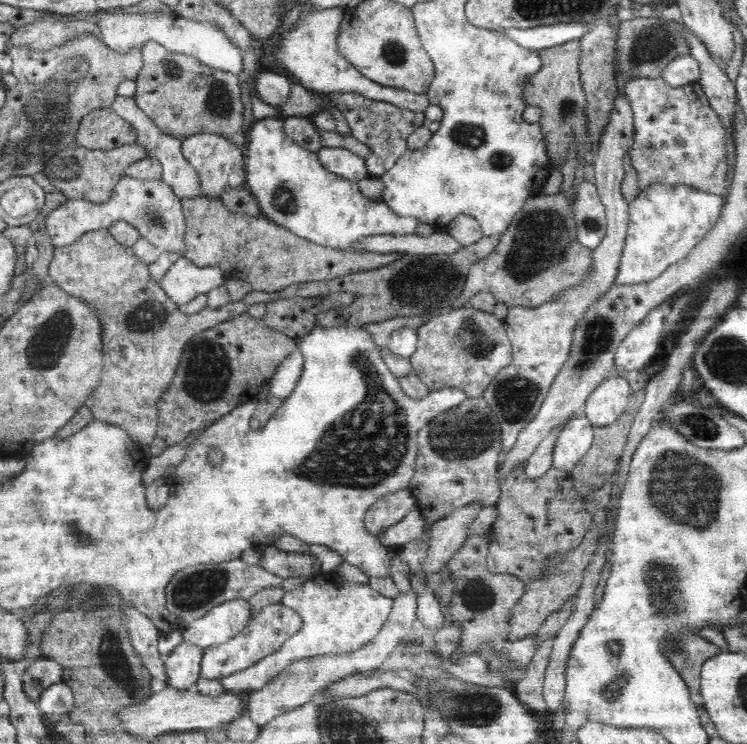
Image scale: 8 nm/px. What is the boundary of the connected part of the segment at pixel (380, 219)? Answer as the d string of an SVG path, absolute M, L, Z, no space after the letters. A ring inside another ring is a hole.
M280 116L265 117L252 124L250 140L247 145L248 162L245 164L246 188L254 195L262 216L266 216L278 226L283 226L290 232L305 238L310 242L340 250L362 252L355 244L368 235L412 235L416 234L418 219L401 217L394 213L386 201L374 201L362 195L358 181L342 179L320 163L318 153L297 145L288 138L284 131L284 118Z

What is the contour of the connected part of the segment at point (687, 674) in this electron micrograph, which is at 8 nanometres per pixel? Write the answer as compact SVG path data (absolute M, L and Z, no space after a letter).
M682 633L669 634L660 650L690 686L692 696L701 694L701 666L720 648L698 634Z

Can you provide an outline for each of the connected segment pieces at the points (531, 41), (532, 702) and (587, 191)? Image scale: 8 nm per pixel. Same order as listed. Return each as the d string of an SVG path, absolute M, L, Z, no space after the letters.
M582 21L540 25L529 29L502 28L502 33L524 48L539 51L566 44L570 40L580 40L590 30Z
M553 640L542 642L534 653L532 662L526 668L526 674L522 680L514 684L514 693L517 699L530 709L538 717L547 710L547 704L543 697L545 672L553 652Z
M590 175L578 186L574 202L574 221L576 221L578 241L590 250L594 250L606 236L605 206Z

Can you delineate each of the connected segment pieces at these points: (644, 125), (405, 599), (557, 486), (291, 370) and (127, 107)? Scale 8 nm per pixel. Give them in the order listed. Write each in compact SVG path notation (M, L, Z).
M660 76L630 77L625 94L633 110L635 137L628 155L637 170L640 191L653 182L690 185L713 195L728 194L728 137L700 82L674 88Z
M410 588L404 594L399 592L398 596L393 599L393 609L388 620L370 644L362 646L356 652L348 652L348 654L320 654L320 656L314 656L311 659L300 658L300 660L292 662L270 684L266 684L260 690L255 690L250 695L247 703L247 714L258 726L266 726L276 716L315 700L329 684L338 682L341 678L352 673L367 673L380 668L382 662L388 658L388 654L394 652L401 640L410 637L417 628L417 598L414 589Z
M524 460L518 468L514 468L501 484L501 491L497 507L497 519L493 522L489 532L491 542L487 556L488 570L494 574L512 574L525 583L543 575L543 568L547 558L552 553L578 549L586 533L593 527L592 516L584 508L582 497L574 489L570 472L550 468L544 476L530 480L525 473Z
M297 348L280 362L274 376L268 381L270 395L282 402L286 401L294 392L302 370L304 370L304 354Z
M117 96L111 106L124 120L134 125L136 129L137 144L143 146L150 158L156 159L162 165L162 180L172 186L174 193L180 198L194 198L200 196L200 183L192 165L184 158L181 141L172 135L160 132L157 124L150 120L137 105L133 97Z

